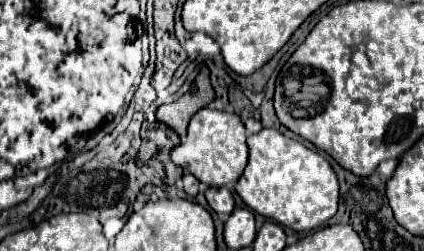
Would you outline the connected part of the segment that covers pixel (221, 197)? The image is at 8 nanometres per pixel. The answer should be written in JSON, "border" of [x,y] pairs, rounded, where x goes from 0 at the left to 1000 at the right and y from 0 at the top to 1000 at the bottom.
{"border":[[[491,749],[486,797],[509,853],[542,853],[552,837],[552,789],[538,749]]]}

